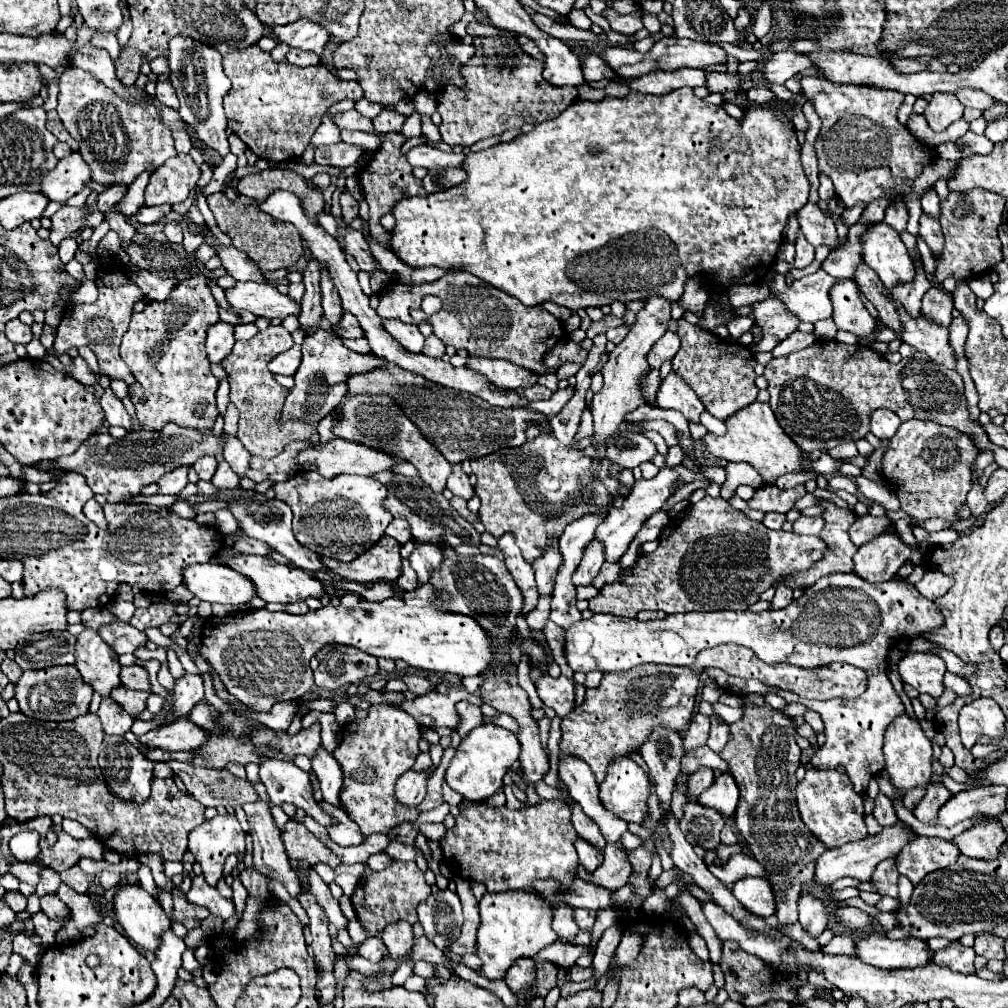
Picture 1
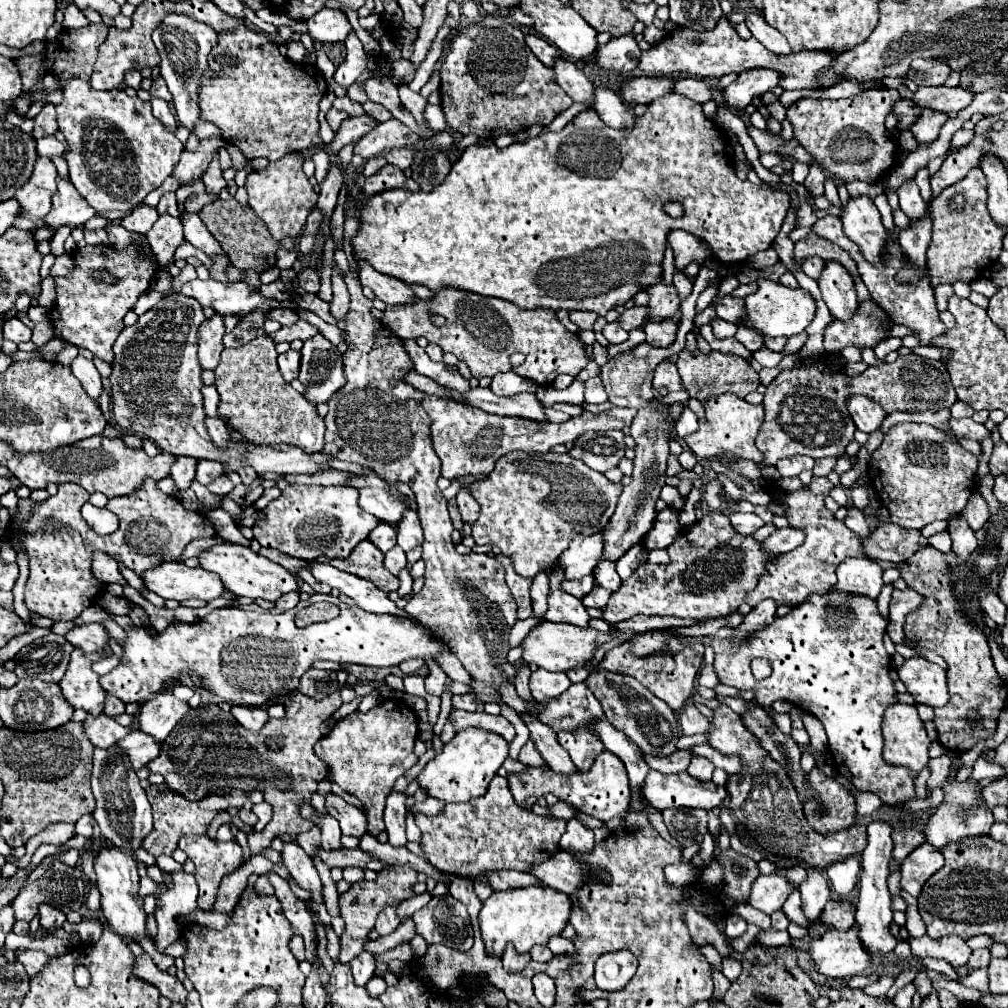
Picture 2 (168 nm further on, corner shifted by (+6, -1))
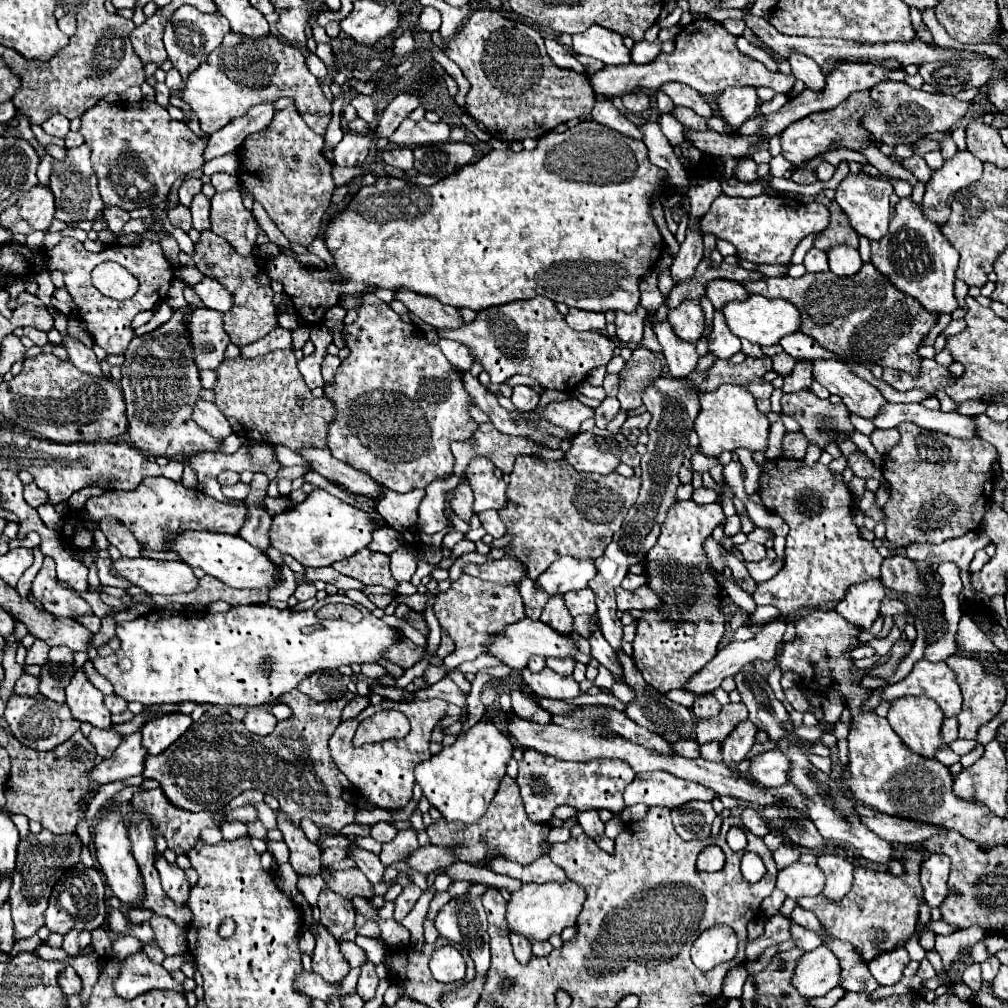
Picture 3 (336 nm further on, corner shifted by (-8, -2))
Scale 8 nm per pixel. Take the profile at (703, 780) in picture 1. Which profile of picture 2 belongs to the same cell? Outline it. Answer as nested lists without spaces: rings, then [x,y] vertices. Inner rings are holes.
[[[692,757],[692,763],[688,767],[688,773],[692,777],[712,779],[712,771],[714,771],[714,765],[708,759],[704,759],[704,757]]]

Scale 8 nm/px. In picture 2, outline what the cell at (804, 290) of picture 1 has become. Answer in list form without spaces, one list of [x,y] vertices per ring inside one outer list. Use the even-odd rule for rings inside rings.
[[[760,279],[758,281],[760,289],[756,293],[752,293],[750,297],[744,297],[744,317],[742,317],[742,327],[754,329],[756,333],[762,333],[766,337],[792,337],[802,333],[814,319],[816,313],[816,305],[814,299],[808,291],[804,289],[790,289],[784,287],[780,283],[768,281],[768,279]]]

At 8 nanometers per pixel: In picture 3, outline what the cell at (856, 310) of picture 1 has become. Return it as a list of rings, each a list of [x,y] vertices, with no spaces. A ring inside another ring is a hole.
[[[834,246],[828,252],[828,262],[830,262],[830,270],[836,276],[852,276],[858,274],[862,260],[858,250],[850,248],[850,246]]]

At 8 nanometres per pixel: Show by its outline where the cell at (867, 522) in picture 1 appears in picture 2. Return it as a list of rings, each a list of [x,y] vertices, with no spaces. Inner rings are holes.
[[[884,523],[880,525],[876,531],[872,531],[870,539],[864,539],[864,545],[866,545],[866,553],[868,557],[872,559],[880,559],[880,561],[890,561],[890,563],[902,563],[902,561],[908,561],[918,549],[922,547],[928,547],[928,539],[916,531],[916,529],[904,529],[900,525],[894,525],[894,523]]]

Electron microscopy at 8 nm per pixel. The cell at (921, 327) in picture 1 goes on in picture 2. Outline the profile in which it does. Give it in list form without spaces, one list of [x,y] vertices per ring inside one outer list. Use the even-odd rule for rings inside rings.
[[[828,215],[824,219],[818,219],[812,227],[814,233],[818,233],[820,237],[840,245],[842,249],[846,249],[850,253],[850,257],[856,261],[858,265],[858,273],[864,281],[864,285],[868,287],[870,295],[874,301],[878,301],[878,305],[882,305],[894,319],[894,323],[898,325],[906,325],[914,331],[916,337],[920,337],[922,345],[930,345],[930,337],[936,337],[936,335],[942,335],[946,333],[946,327],[944,323],[940,321],[938,317],[938,309],[936,309],[936,299],[934,299],[934,289],[930,285],[930,275],[928,273],[922,273],[920,281],[918,283],[900,283],[896,281],[896,273],[906,269],[906,255],[902,251],[902,247],[898,245],[898,239],[894,235],[888,237],[888,243],[886,243],[886,249],[882,251],[882,263],[884,263],[884,269],[876,269],[870,261],[864,259],[862,251],[858,249],[858,245],[854,245],[852,241],[848,241],[846,233],[842,231],[842,221],[840,217],[834,217],[834,215]]]

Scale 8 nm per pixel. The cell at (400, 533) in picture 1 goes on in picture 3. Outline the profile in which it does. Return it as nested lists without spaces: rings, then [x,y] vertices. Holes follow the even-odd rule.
[[[382,526],[380,530],[374,532],[374,538],[372,538],[372,542],[368,544],[368,548],[374,550],[374,552],[392,554],[392,552],[398,550],[402,544],[404,544],[404,540],[402,540],[402,534],[400,534],[400,532],[396,532],[394,528]]]

